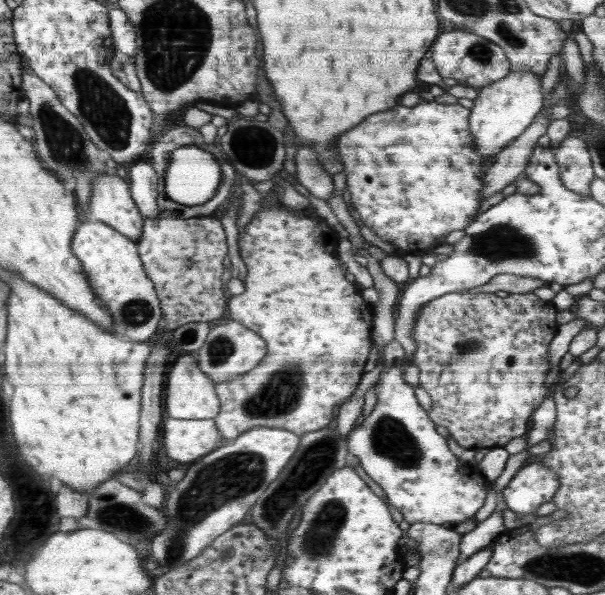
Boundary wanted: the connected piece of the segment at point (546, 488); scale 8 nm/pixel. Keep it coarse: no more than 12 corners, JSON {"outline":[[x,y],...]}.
{"outline":[[534,459],[500,495],[507,510],[535,514],[559,488],[554,472]]}

